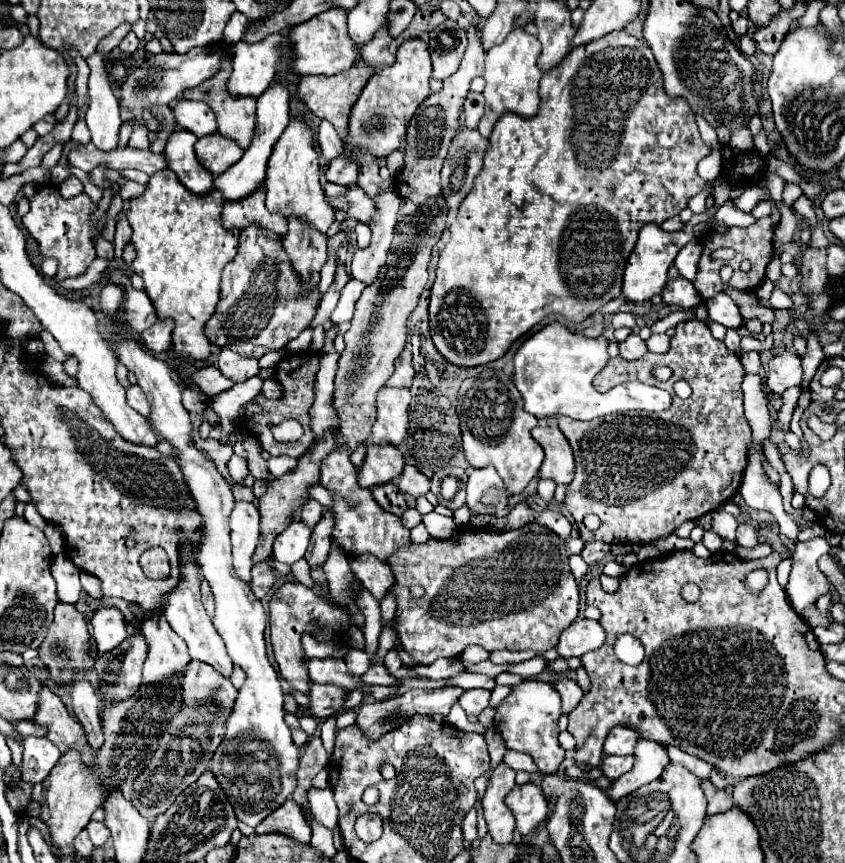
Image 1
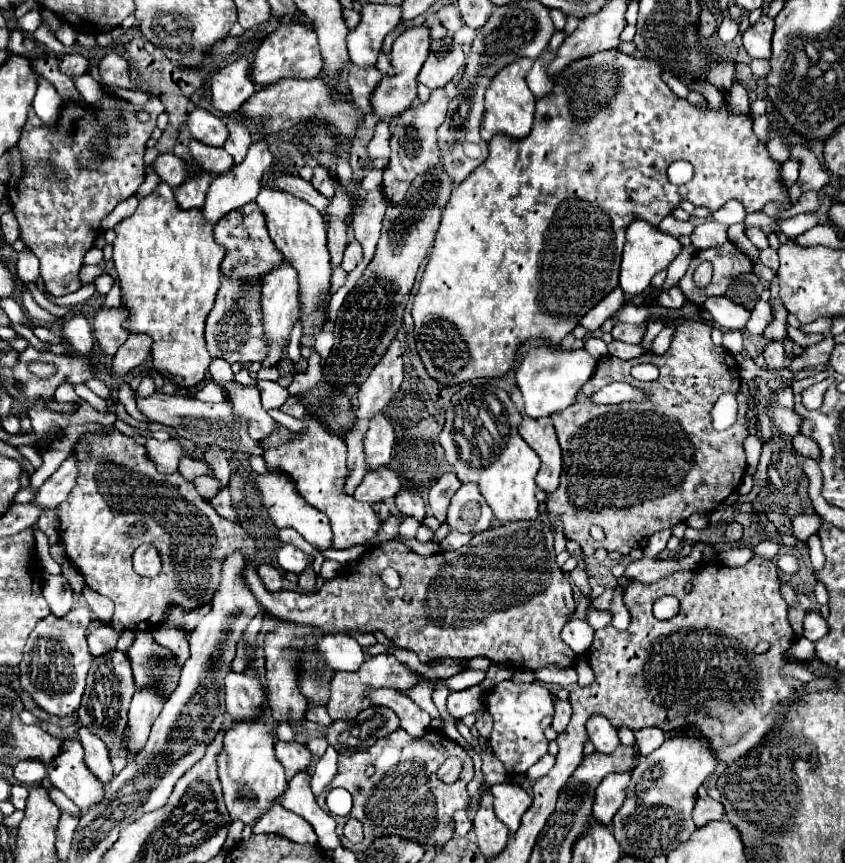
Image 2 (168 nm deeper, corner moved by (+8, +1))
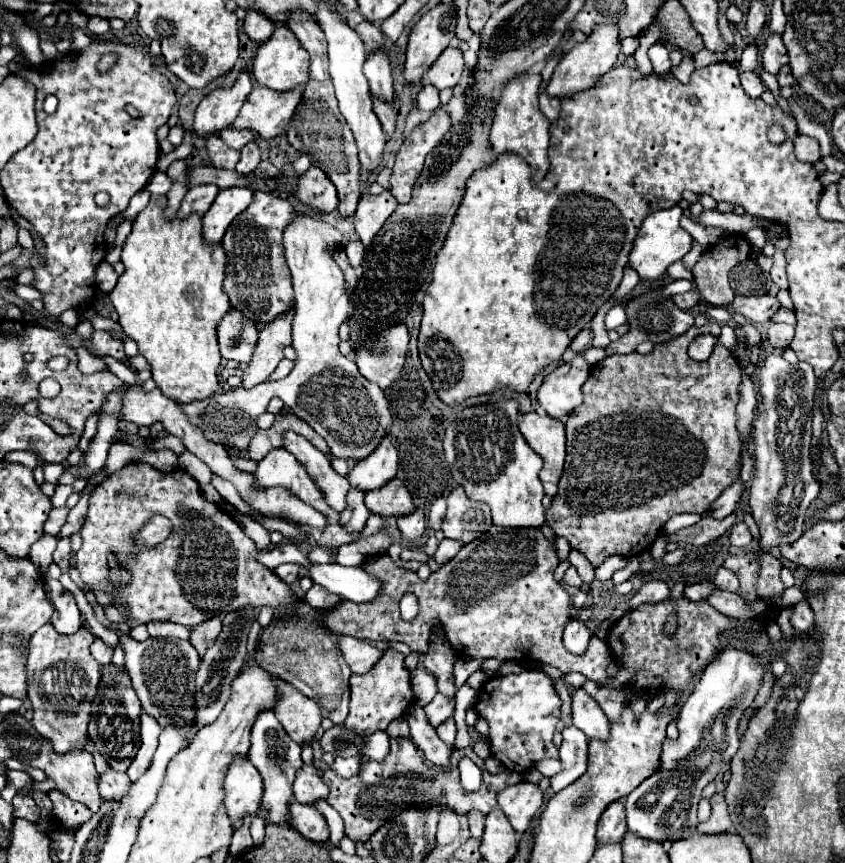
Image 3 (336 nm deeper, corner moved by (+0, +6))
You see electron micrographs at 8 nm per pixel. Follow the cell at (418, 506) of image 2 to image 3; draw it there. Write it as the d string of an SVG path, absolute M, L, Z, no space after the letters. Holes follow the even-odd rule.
M417 507L415 511L399 517L397 525L399 525L405 541L415 541L427 531L427 515L421 507Z

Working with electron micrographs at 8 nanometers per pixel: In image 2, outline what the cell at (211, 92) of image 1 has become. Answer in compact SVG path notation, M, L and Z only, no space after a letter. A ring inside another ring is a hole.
M225 116L223 122L229 128L229 138L223 148L233 156L235 164L241 164L251 146L251 134L239 116Z

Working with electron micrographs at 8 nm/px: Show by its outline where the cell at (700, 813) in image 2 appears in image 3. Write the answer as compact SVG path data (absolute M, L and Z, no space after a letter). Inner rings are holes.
M715 793L711 797L711 817L705 823L697 825L699 833L723 833L723 831L731 831L731 819L729 819L729 809L725 803L723 793Z

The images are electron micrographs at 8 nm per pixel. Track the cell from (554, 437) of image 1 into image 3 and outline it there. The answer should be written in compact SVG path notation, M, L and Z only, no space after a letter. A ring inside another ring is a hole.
M531 411L521 415L519 431L545 461L539 479L559 483L565 465L565 425L559 419Z

